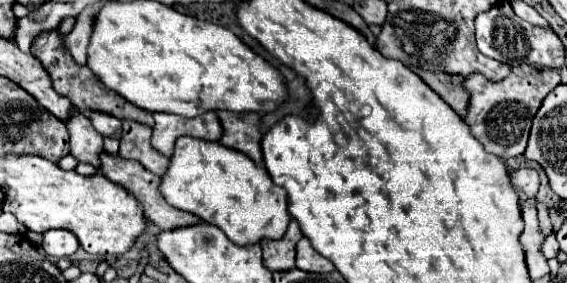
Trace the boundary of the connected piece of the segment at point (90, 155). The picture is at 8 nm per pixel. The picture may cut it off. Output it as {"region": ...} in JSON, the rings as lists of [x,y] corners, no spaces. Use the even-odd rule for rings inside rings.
{"region":[[[71,109],[69,119],[65,121],[67,131],[71,135],[69,143],[71,143],[71,155],[79,161],[91,163],[95,167],[99,167],[99,153],[103,151],[103,137],[101,133],[97,133],[91,125],[91,121],[77,109]]]}

